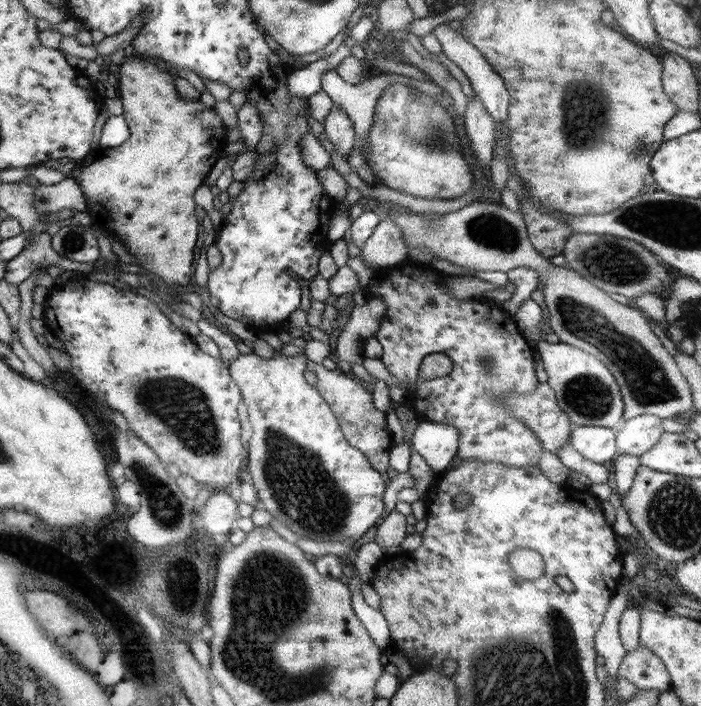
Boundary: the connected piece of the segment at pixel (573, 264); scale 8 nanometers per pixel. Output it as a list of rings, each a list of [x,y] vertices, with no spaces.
[[[574,233],[561,252],[567,260],[567,268],[579,274],[591,285],[612,297],[621,296],[623,301],[635,298],[645,292],[663,296],[670,292],[673,282],[658,258],[631,240],[611,235]]]

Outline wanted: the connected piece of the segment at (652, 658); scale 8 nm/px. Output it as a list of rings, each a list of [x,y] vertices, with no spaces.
[[[638,645],[635,650],[626,652],[617,668],[617,676],[622,676],[640,689],[656,688],[668,690],[669,673],[659,657],[647,647]]]

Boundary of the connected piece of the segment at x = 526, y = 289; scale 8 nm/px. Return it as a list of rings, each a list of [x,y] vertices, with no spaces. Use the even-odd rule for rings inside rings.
[[[517,266],[506,272],[507,282],[515,286],[509,300],[498,304],[500,308],[509,316],[516,314],[517,308],[530,298],[531,293],[537,288],[539,274],[529,266]]]

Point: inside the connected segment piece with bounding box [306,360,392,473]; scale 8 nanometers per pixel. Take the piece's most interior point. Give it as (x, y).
(363, 427)

